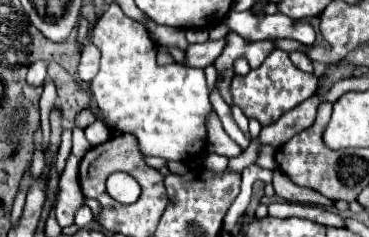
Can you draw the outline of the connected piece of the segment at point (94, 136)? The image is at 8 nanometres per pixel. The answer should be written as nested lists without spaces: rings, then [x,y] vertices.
[[[96,121],[90,127],[86,127],[86,139],[90,141],[92,147],[96,147],[96,145],[102,145],[110,139],[110,131],[100,131],[100,123]]]

